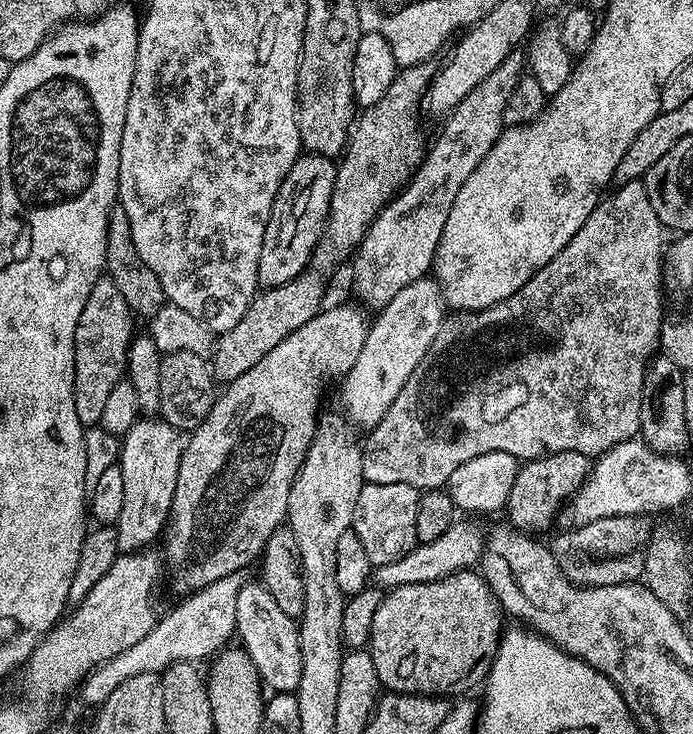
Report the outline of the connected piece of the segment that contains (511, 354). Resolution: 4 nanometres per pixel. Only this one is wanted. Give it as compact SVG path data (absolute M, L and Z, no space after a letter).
M643 179L631 180L615 190L617 192L613 196L608 194L601 199L590 218L586 218L582 230L578 230L578 234L574 234L567 246L553 260L546 262L542 270L535 272L526 286L522 286L522 290L480 312L456 312L445 319L426 359L418 365L414 374L410 374L406 386L398 390L398 398L394 398L390 410L386 410L382 422L370 429L365 435L368 437L362 440L360 457L366 484L409 484L421 490L440 490L447 485L450 474L454 474L454 470L462 466L462 462L470 462L470 458L478 458L478 454L505 452L515 456L520 462L536 460L539 456L549 456L555 452L577 452L595 458L606 450L633 439L639 433L644 373L648 370L648 361L657 351L660 325L666 319L666 296L662 291L662 257L666 252L666 229L650 204Z

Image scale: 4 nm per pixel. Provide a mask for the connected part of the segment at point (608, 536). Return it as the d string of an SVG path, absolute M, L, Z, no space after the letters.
M603 516L589 524L572 526L569 532L560 532L550 547L558 570L571 584L582 588L631 584L644 575L644 558L648 550L650 527L644 516Z

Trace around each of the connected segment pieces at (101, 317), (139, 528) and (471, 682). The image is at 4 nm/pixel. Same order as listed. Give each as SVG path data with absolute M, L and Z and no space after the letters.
M101 278L94 282L86 306L82 306L82 318L74 330L74 410L78 410L78 422L85 426L99 425L102 418L102 406L110 390L125 379L128 366L128 347L134 335L132 329L134 313L131 306L122 298L122 290L114 282Z
M141 418L122 438L118 467L122 470L122 514L115 522L116 541L121 553L144 550L161 539L174 502L174 486L178 486L178 466L184 453L185 437L174 426L159 418Z
M479 571L455 572L434 582L391 589L374 610L367 651L372 653L374 670L387 691L440 696L463 680L472 688L487 677L504 620L500 601Z

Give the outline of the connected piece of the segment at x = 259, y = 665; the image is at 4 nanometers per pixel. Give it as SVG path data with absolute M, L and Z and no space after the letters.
M245 582L238 592L238 614L236 615L235 635L240 636L239 643L254 662L254 666L260 674L265 689L273 693L290 692L295 693L298 682L302 682L302 650L298 646L298 634L300 629L297 621L290 614L285 614L278 602L274 602L274 594L265 588L263 583Z

